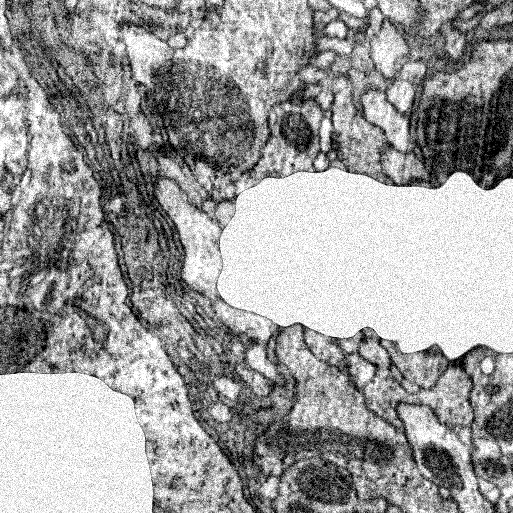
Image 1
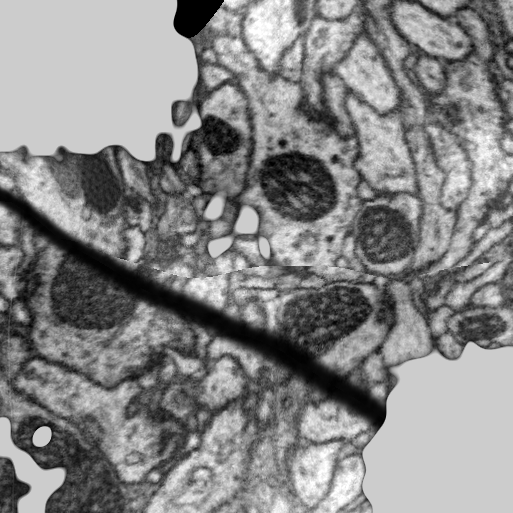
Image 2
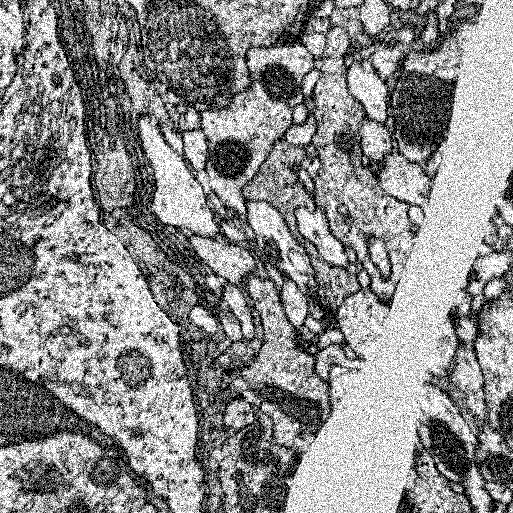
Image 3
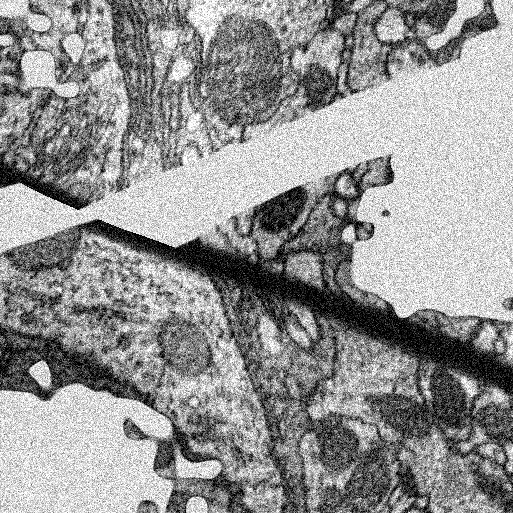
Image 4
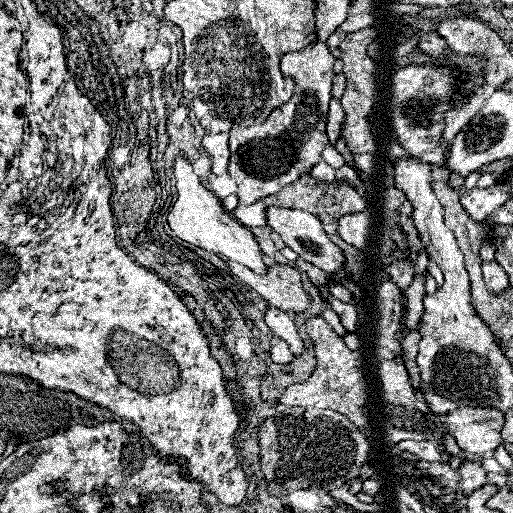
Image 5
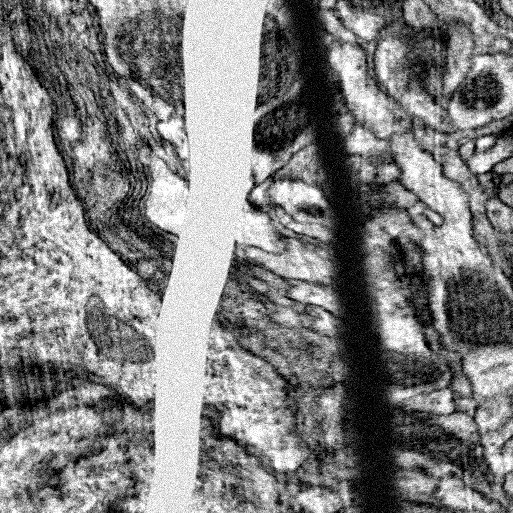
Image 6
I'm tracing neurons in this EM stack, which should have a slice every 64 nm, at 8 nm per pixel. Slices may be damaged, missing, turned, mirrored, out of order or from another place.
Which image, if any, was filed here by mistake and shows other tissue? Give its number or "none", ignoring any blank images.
2

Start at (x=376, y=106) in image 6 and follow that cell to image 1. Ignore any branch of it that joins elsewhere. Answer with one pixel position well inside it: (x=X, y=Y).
(x=379, y=111)

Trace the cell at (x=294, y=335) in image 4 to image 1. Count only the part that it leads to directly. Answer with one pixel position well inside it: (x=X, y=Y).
(x=262, y=387)

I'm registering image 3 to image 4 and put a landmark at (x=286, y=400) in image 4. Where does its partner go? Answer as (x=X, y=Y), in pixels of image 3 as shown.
(x=223, y=409)

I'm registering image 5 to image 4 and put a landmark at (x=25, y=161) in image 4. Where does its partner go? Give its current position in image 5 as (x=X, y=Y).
(x=9, y=208)

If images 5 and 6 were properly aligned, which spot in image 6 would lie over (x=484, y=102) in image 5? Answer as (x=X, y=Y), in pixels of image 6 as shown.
(x=470, y=67)

